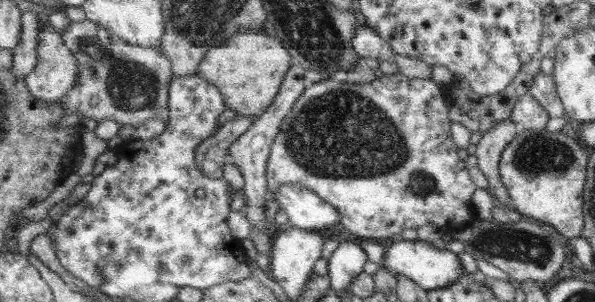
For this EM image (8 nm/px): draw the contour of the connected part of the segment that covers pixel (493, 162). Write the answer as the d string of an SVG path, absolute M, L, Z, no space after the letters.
M507 117L497 121L488 131L483 132L476 145L476 163L487 181L487 192L494 199L495 205L506 209L513 209L507 189L502 185L498 175L500 155L506 145L514 139L520 131L520 125Z

